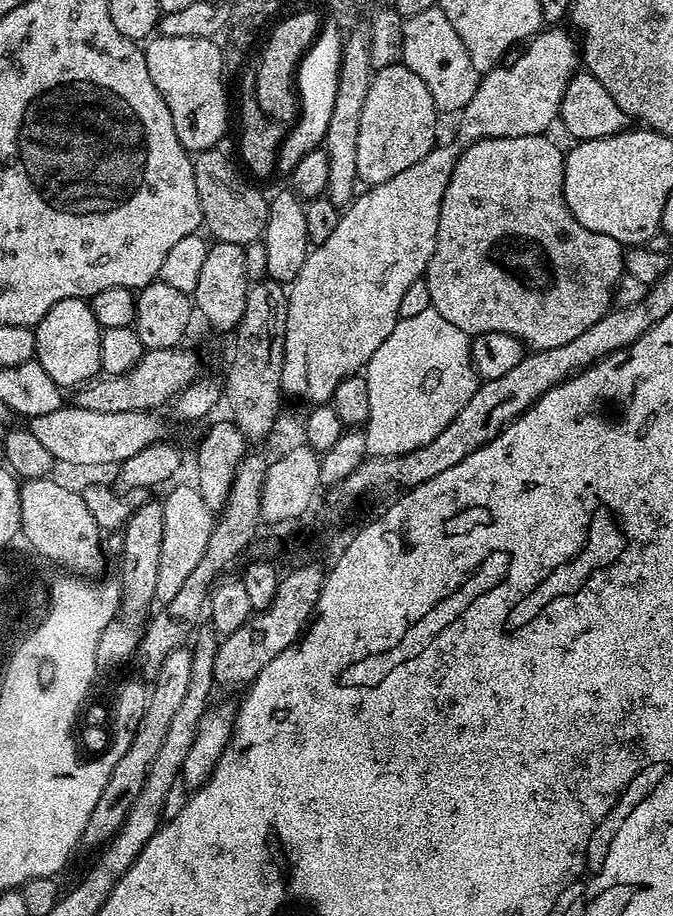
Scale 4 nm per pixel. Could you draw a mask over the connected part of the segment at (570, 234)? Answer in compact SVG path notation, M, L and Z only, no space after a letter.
M547 135L523 136L522 138L484 138L475 144L467 145L456 159L454 170L450 174L450 182L446 186L446 194L442 198L440 217L438 218L438 234L434 254L428 263L426 279L430 290L430 302L446 322L458 326L458 330L475 334L478 332L501 332L518 338L529 349L541 352L554 350L554 346L566 346L566 342L574 342L578 334L586 334L594 322L598 322L613 307L616 283L625 275L625 245L620 244L610 234L598 234L594 230L586 230L574 214L570 214L570 206L566 206L564 193L564 157L565 149L559 148Z

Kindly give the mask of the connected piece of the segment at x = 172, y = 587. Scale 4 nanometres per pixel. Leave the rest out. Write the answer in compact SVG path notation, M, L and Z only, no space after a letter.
M191 483L180 484L168 497L162 500L166 527L162 530L162 555L158 561L158 583L155 603L162 606L170 602L170 598L178 595L178 590L186 582L186 577L194 571L194 566L202 562L202 554L206 550L206 541L210 539L214 523L214 513L206 502L202 502L202 494Z

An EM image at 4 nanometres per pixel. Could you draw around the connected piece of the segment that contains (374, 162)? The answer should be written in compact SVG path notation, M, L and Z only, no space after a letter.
M402 62L379 69L362 106L362 122L358 126L357 177L365 185L381 184L394 174L402 174L437 147L435 128L438 109L430 90L414 70Z

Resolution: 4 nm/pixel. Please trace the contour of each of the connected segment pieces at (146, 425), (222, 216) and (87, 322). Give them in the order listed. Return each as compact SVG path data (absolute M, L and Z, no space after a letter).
M65 406L54 410L54 414L42 414L31 417L30 427L35 436L42 441L42 446L50 450L53 461L64 464L81 464L84 468L96 468L99 464L119 466L126 458L134 458L138 450L146 446L159 444L165 439L164 424L159 415L152 412L123 412L122 414L102 414L98 410L82 410L75 406Z
M217 146L195 153L192 162L194 182L198 186L198 198L204 211L203 227L206 232L208 228L207 235L213 241L246 245L263 237L268 221L269 197L263 196L254 185L247 184L240 177L241 169L228 161L228 156L222 149L223 147Z
M63 300L55 304L40 319L34 329L36 333L36 358L42 370L54 378L61 390L79 389L89 383L101 371L100 323L94 318L88 300Z

